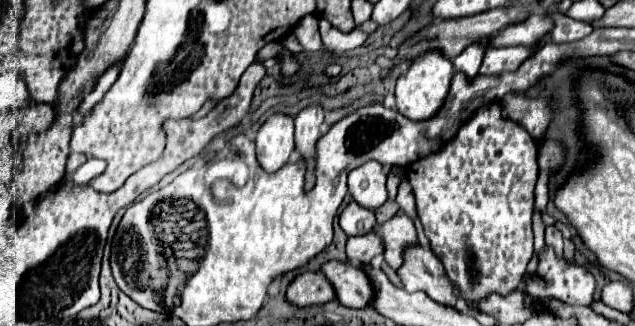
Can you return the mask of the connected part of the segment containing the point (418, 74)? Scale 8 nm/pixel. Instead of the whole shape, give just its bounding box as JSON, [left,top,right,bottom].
[395,52,453,122]

